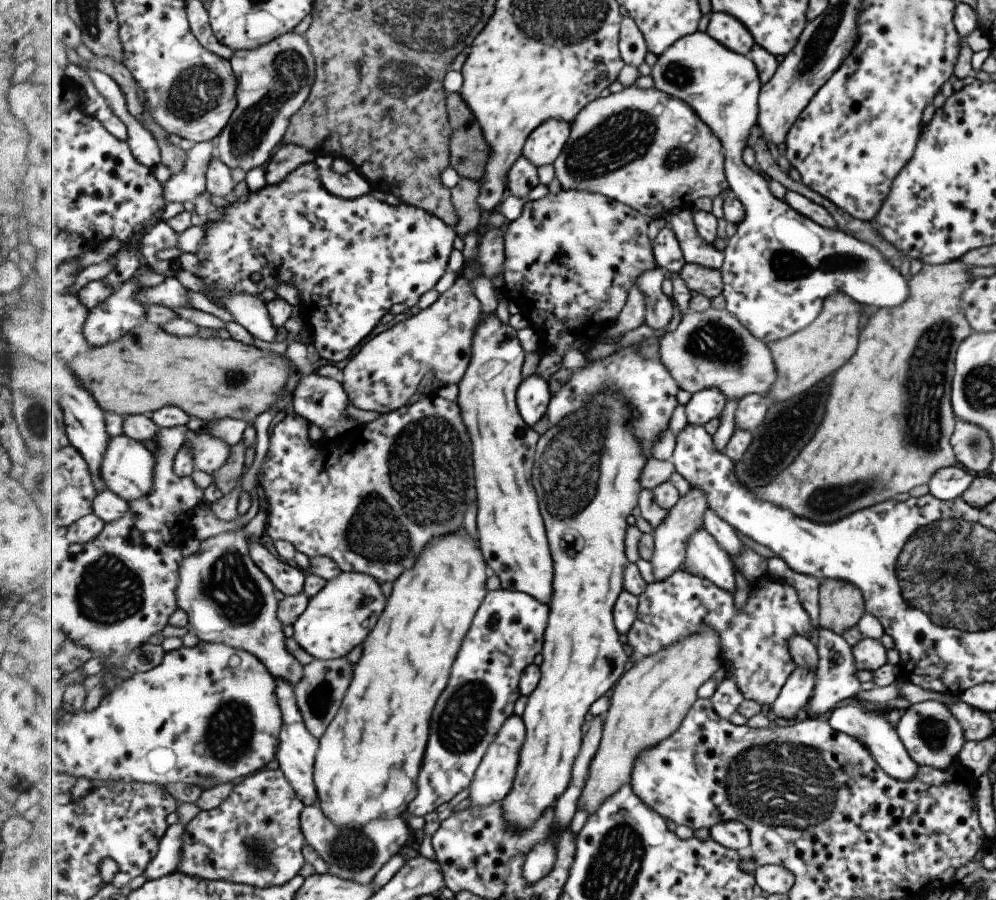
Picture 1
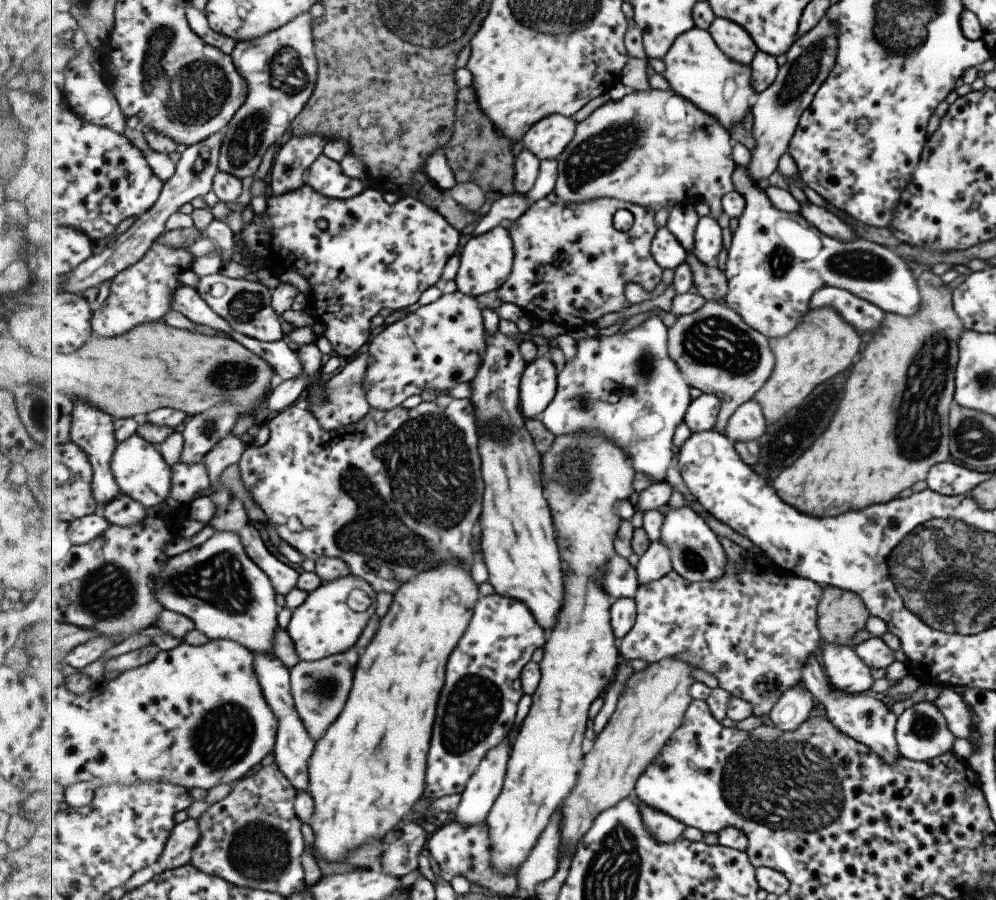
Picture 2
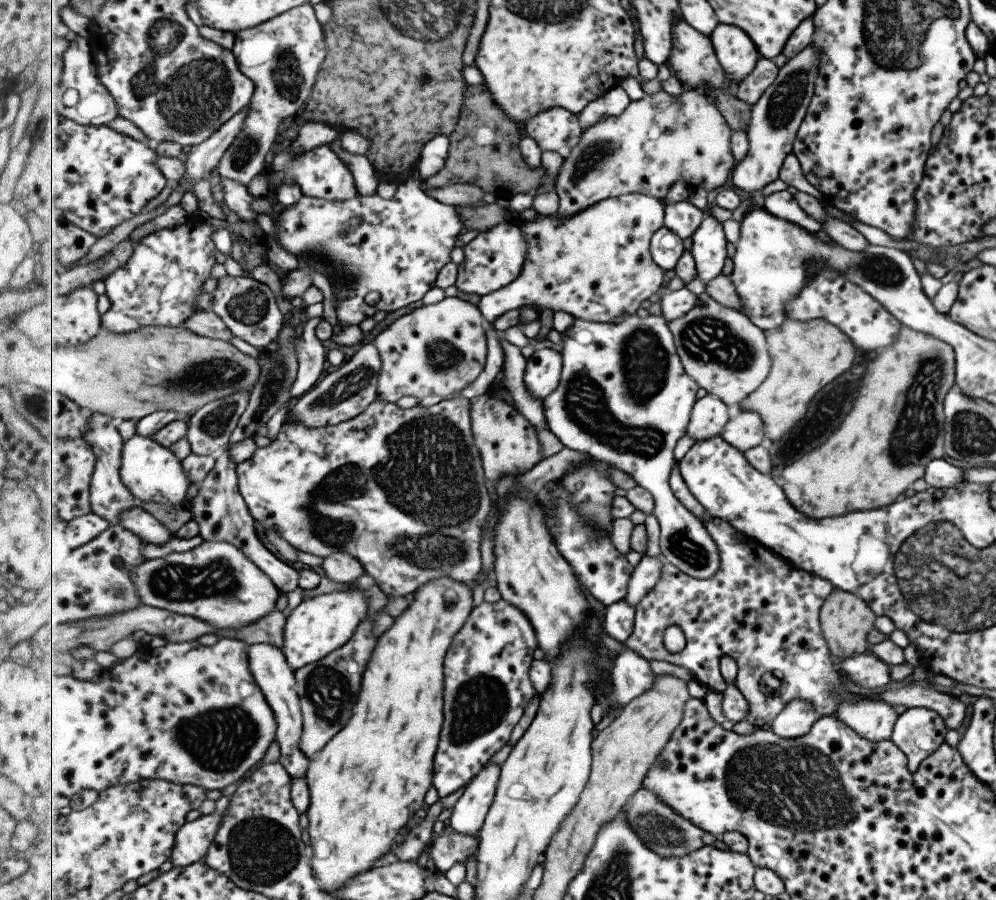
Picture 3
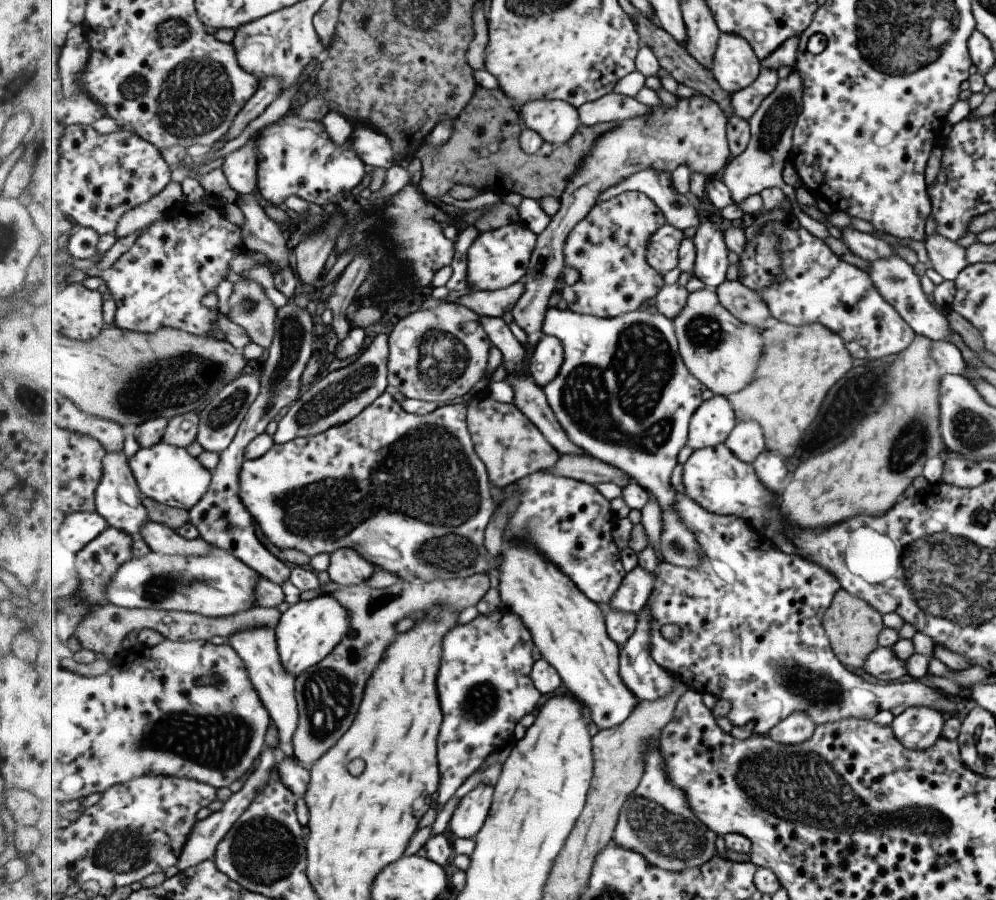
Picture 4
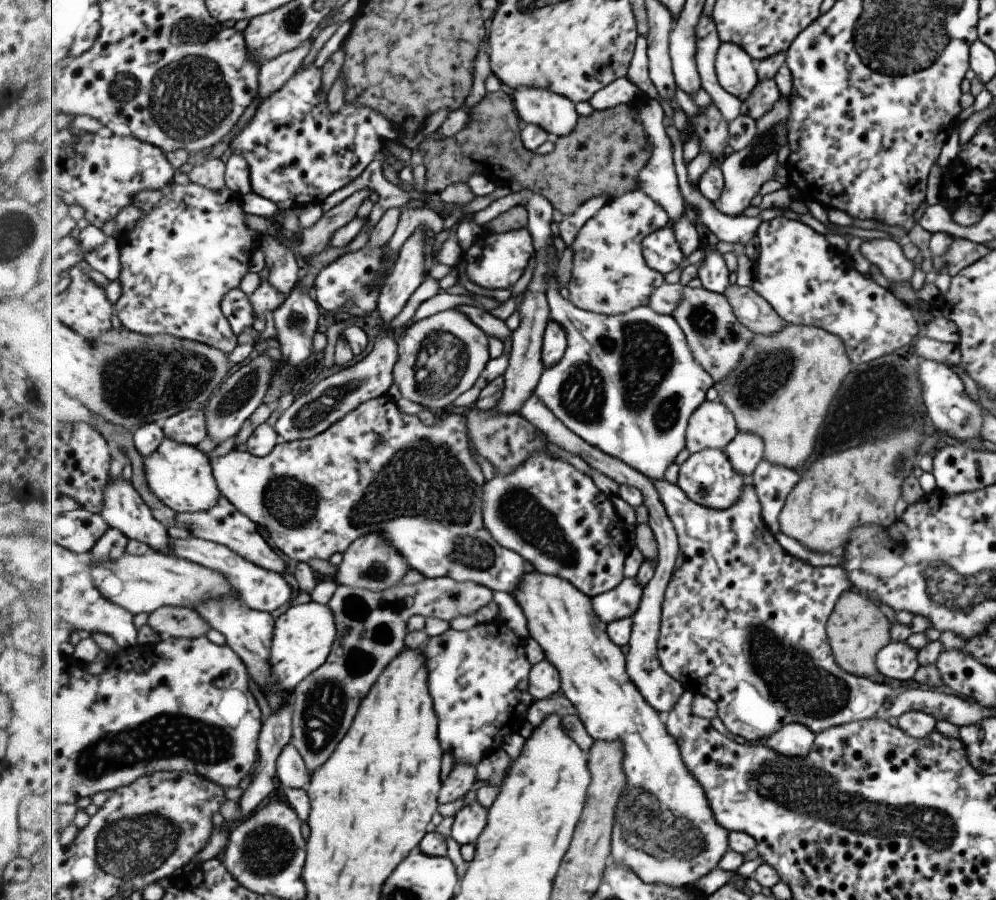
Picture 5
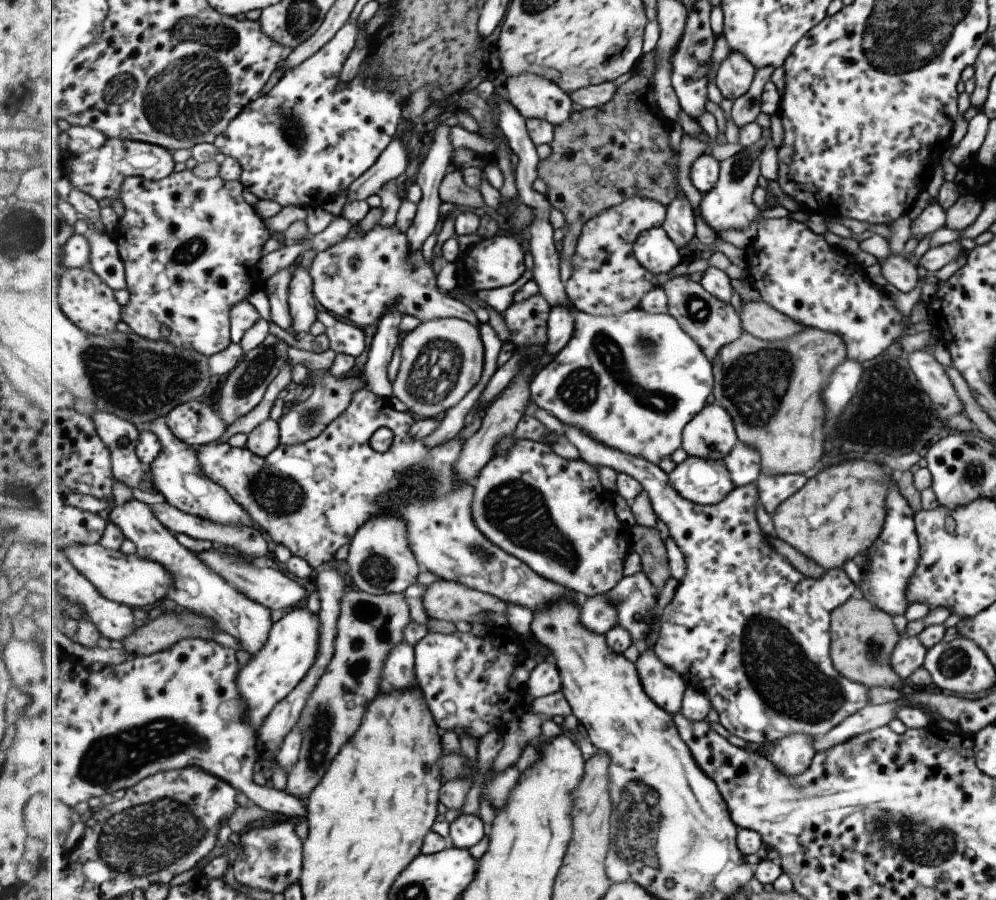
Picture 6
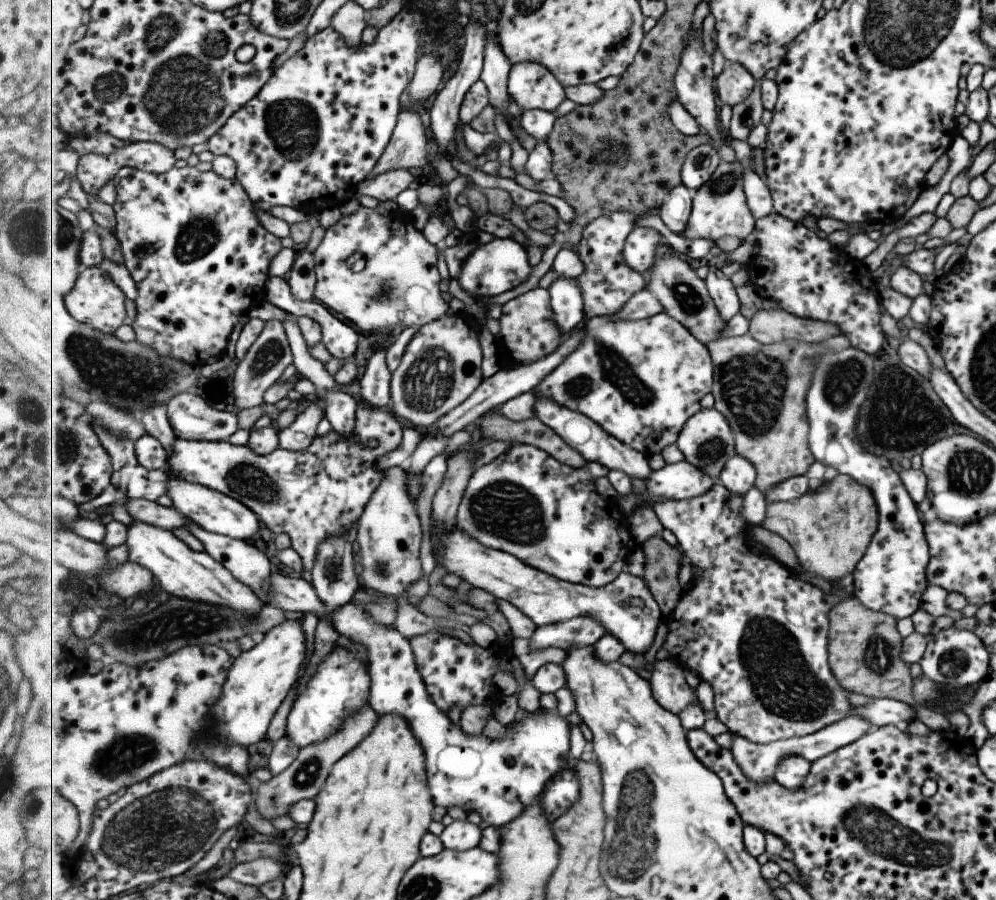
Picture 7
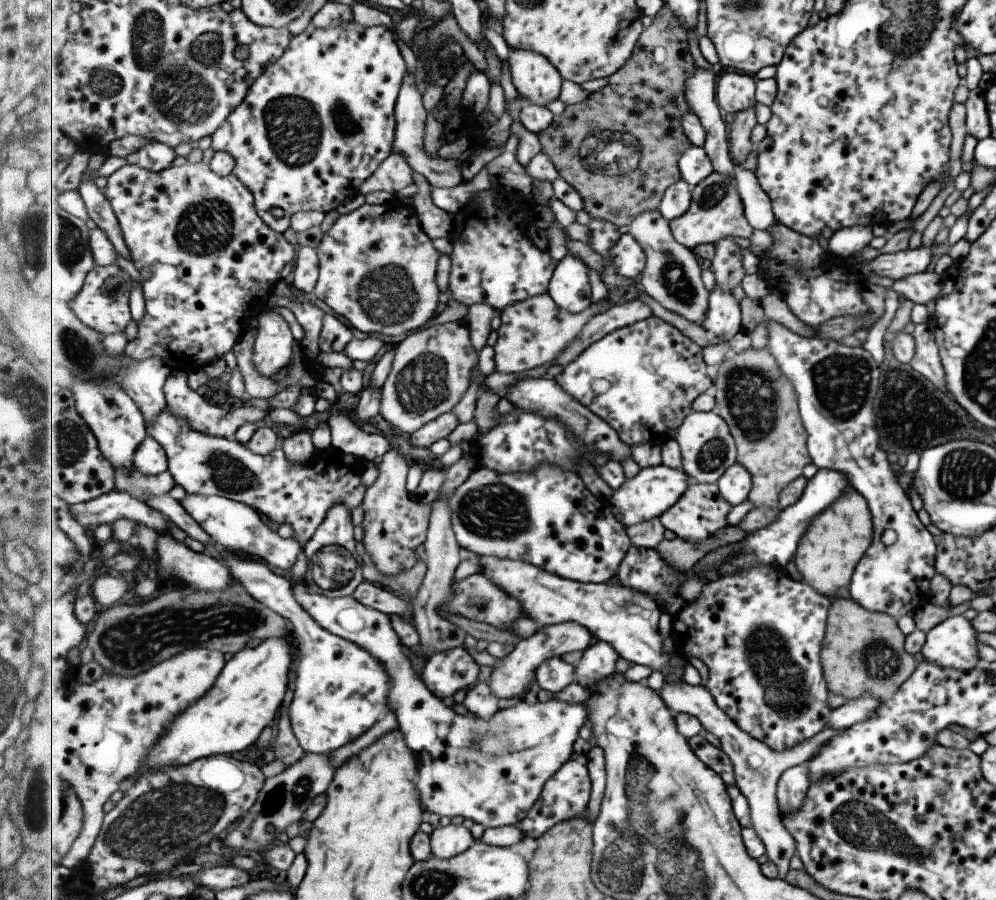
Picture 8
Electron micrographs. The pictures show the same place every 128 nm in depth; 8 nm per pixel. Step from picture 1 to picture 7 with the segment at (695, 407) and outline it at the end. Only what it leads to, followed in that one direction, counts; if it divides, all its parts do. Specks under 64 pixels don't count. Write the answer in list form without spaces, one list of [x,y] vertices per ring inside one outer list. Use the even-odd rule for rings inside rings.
[[[715,406],[710,409],[701,409],[685,423],[684,430],[679,435],[677,446],[691,464],[704,470],[708,475],[713,476],[715,480],[724,471],[729,460],[738,453],[736,435],[733,432],[732,425],[729,424],[728,417],[719,412]]]

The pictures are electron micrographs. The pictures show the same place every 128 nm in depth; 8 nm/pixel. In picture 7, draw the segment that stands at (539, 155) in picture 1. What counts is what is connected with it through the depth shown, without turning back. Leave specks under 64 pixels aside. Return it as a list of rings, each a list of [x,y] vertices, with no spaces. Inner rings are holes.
[[[539,63],[513,65],[508,83],[514,102],[525,111],[541,109],[557,112],[567,98],[565,86],[551,69]]]

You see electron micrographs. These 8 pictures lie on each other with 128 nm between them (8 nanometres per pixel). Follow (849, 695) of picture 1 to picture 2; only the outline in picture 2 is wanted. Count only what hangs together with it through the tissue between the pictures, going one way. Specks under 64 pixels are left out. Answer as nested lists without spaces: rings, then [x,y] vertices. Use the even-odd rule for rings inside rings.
[[[824,642],[821,664],[829,685],[847,694],[863,693],[869,690],[875,681],[870,675],[871,668],[859,660],[852,646],[837,646]]]

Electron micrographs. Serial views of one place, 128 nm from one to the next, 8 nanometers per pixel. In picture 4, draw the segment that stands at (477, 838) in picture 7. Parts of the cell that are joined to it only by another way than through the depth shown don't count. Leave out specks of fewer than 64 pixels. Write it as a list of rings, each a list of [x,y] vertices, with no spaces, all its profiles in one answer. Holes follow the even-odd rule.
[[[481,784],[460,800],[449,823],[457,838],[474,840],[481,832],[492,808],[494,791],[494,786]]]

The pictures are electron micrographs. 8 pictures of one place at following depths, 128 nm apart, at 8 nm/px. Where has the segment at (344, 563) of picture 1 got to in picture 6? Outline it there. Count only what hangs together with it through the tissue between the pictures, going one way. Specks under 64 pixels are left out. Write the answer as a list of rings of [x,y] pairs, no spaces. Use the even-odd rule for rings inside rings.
[[[361,388],[353,394],[353,402],[345,413],[331,422],[318,438],[305,444],[285,446],[281,443],[267,457],[258,456],[248,447],[233,447],[228,443],[213,443],[211,446],[195,447],[195,450],[203,474],[225,488],[243,508],[247,508],[257,527],[269,540],[285,546],[292,555],[311,564],[313,569],[333,560],[343,546],[350,546],[367,520],[379,514],[393,514],[401,516],[407,522],[411,550],[415,550],[421,567],[437,574],[439,578],[491,594],[504,602],[523,606],[531,610],[533,615],[535,612],[547,612],[563,600],[576,600],[583,604],[585,598],[575,590],[539,576],[523,560],[505,552],[480,532],[472,512],[475,485],[467,482],[461,484],[457,480],[456,463],[464,452],[466,440],[457,436],[439,448],[425,448],[425,440],[415,440],[411,436],[411,426],[415,423],[413,415],[409,410],[397,412],[388,399],[381,399],[369,389]],[[381,427],[391,430],[394,435],[393,444],[383,454],[371,448],[371,436]]]

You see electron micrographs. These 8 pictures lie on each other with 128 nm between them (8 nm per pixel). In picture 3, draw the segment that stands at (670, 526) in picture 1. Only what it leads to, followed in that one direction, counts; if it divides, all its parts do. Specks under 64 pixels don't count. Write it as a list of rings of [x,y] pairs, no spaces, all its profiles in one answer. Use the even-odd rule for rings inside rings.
[[[644,555],[641,562],[636,566],[628,595],[625,600],[630,605],[636,606],[656,587],[662,577],[662,570],[665,564],[664,559]]]

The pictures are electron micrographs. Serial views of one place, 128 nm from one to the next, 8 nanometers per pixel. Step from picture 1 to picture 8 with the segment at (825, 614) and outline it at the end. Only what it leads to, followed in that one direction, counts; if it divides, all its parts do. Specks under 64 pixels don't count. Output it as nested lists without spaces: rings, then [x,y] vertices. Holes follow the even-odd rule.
[[[852,598],[831,599],[820,664],[828,692],[847,700],[869,694],[878,701],[885,701],[895,694],[916,667],[913,655],[905,652],[904,635],[899,631],[896,619],[885,613],[866,610]]]

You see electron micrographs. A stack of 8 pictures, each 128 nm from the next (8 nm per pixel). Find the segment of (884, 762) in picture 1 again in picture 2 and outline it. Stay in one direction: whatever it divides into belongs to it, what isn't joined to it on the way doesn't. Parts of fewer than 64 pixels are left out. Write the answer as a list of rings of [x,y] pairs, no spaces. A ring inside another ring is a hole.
[[[809,656],[809,662],[805,664],[803,684],[812,697],[823,705],[825,716],[840,732],[851,737],[852,740],[859,741],[860,744],[867,745],[885,762],[890,764],[897,762],[897,756],[900,755],[897,752],[894,738],[896,717],[881,700],[867,696],[867,694],[847,694],[843,690],[835,690],[829,685],[827,676],[819,666],[819,662],[815,660],[815,656]]]

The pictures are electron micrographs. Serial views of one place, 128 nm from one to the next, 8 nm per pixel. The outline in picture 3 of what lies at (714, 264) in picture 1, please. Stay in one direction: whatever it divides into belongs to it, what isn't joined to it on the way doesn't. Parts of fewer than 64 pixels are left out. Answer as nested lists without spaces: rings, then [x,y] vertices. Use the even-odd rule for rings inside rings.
[[[680,202],[667,206],[665,224],[683,240],[687,240],[692,238],[705,219],[704,209],[699,210],[691,202]]]

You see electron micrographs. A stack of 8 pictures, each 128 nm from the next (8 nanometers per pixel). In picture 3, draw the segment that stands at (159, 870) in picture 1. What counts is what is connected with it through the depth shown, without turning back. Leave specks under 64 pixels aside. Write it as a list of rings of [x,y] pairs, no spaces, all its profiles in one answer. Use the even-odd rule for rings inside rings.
[[[220,797],[216,808],[210,815],[200,816],[195,821],[185,823],[176,834],[176,843],[172,848],[170,862],[175,867],[188,867],[196,862],[204,862],[209,847],[215,840],[222,825],[222,818],[230,807],[229,797]]]

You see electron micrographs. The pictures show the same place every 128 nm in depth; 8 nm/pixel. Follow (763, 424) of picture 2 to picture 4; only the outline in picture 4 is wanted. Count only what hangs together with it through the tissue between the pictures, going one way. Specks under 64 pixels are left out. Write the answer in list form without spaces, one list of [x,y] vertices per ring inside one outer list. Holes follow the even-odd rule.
[[[755,420],[739,421],[725,444],[747,464],[755,463],[767,450],[763,428]]]

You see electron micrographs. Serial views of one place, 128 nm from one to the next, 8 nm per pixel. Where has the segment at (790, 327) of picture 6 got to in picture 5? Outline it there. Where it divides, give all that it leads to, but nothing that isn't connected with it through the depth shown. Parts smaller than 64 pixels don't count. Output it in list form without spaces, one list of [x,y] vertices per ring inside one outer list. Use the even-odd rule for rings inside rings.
[[[730,285],[724,296],[732,302],[737,319],[755,335],[773,336],[787,324],[775,308],[751,287]]]

